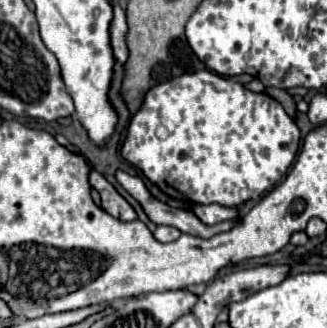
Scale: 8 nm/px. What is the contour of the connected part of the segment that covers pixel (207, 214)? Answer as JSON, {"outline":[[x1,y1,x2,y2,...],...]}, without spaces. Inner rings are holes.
{"outline":[[195,204,193,212,205,224,217,224,217,222,223,222,223,220,235,220,239,216,239,208,227,208,227,206,221,206,221,204,209,204,209,206]]}

